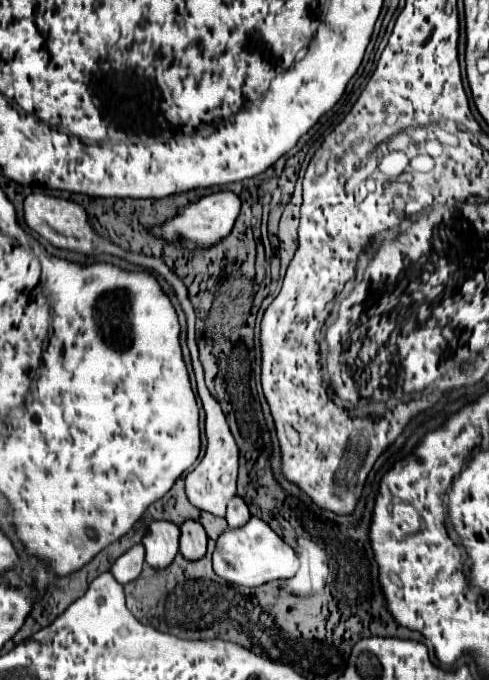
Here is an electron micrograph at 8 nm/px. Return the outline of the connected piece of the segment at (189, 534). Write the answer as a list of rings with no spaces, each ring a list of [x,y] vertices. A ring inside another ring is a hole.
[[[188,520],[180,526],[180,554],[192,562],[206,554],[206,536],[200,524],[192,524]]]

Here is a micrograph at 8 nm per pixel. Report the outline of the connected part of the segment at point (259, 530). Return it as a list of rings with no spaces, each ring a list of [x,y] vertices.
[[[250,518],[250,522],[244,528],[226,530],[220,536],[214,552],[214,572],[230,584],[240,584],[248,588],[262,586],[270,580],[292,578],[298,572],[298,568],[300,560],[296,550],[288,546],[280,536],[276,536],[274,530],[260,518]]]

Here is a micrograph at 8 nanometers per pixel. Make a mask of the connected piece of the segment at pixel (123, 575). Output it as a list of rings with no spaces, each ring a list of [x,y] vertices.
[[[138,544],[128,552],[124,552],[120,558],[116,558],[110,572],[116,578],[116,582],[128,584],[134,578],[138,578],[138,574],[142,572],[142,566],[144,566],[144,546]]]

